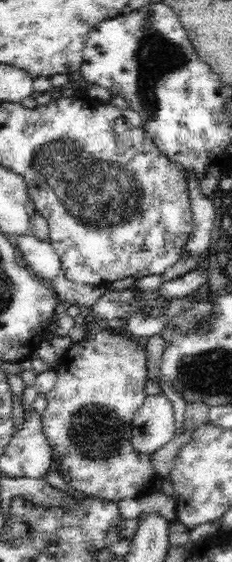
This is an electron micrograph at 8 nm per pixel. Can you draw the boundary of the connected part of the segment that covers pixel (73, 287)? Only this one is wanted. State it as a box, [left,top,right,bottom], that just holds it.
[47,275,108,314]

